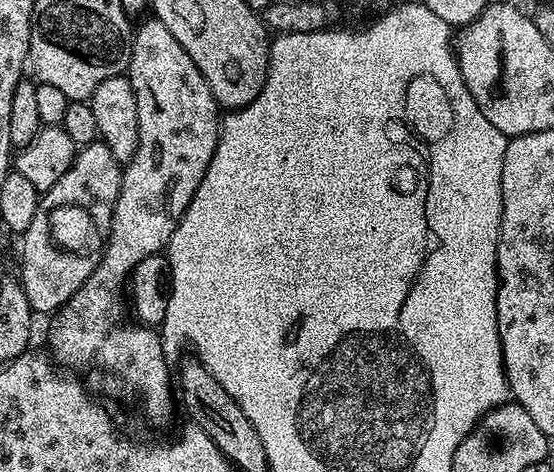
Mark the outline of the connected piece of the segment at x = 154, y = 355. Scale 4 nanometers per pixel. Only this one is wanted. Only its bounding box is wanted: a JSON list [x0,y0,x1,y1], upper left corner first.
[48,19,222,425]

